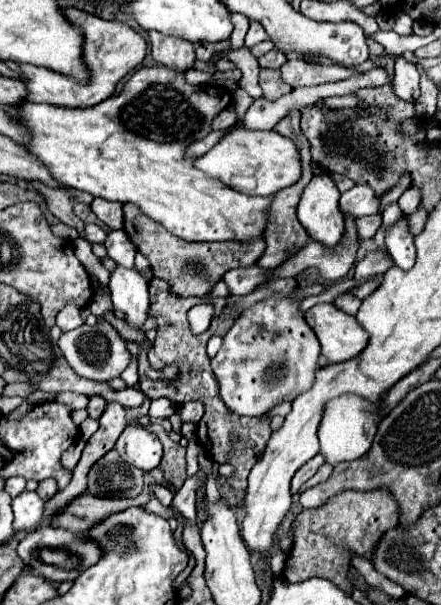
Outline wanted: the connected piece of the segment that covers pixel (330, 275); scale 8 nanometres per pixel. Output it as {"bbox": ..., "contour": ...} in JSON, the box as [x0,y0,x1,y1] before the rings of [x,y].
{"bbox":[275,217,359,281],"contour":[[[345,217],[345,235],[333,247],[325,247],[323,243],[309,241],[305,249],[301,249],[295,257],[291,257],[283,267],[275,269],[275,277],[297,277],[307,267],[319,267],[321,275],[327,281],[339,281],[347,275],[347,271],[355,263],[355,255],[359,249],[359,237],[355,227],[355,217]]]}

